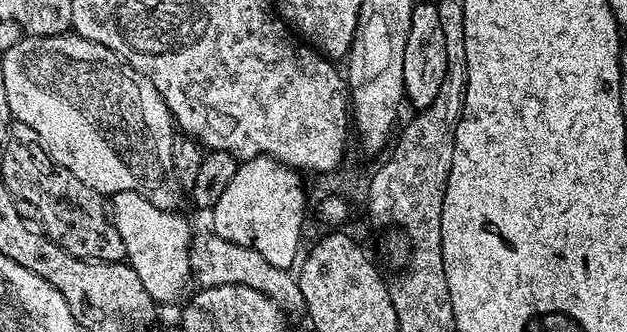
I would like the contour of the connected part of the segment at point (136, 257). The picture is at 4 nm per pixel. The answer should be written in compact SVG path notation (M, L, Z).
M131 191L116 193L109 200L108 210L116 225L116 233L120 233L120 241L124 241L125 262L129 263L136 277L140 277L155 304L174 303L178 298L181 300L187 294L185 283L186 279L188 283L190 266L192 234L189 221L182 213L160 209L152 205L152 201L140 197L140 193Z

